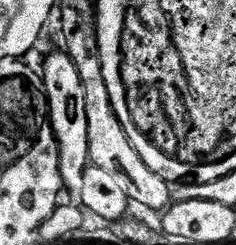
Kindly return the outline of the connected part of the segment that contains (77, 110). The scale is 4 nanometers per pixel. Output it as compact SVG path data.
M67 52L59 53L50 55L44 62L44 94L48 97L48 118L52 121L52 131L58 144L58 160L64 190L78 192L82 176L90 165L90 144L86 129L86 92L82 88L82 76L78 76L74 60L70 60Z

